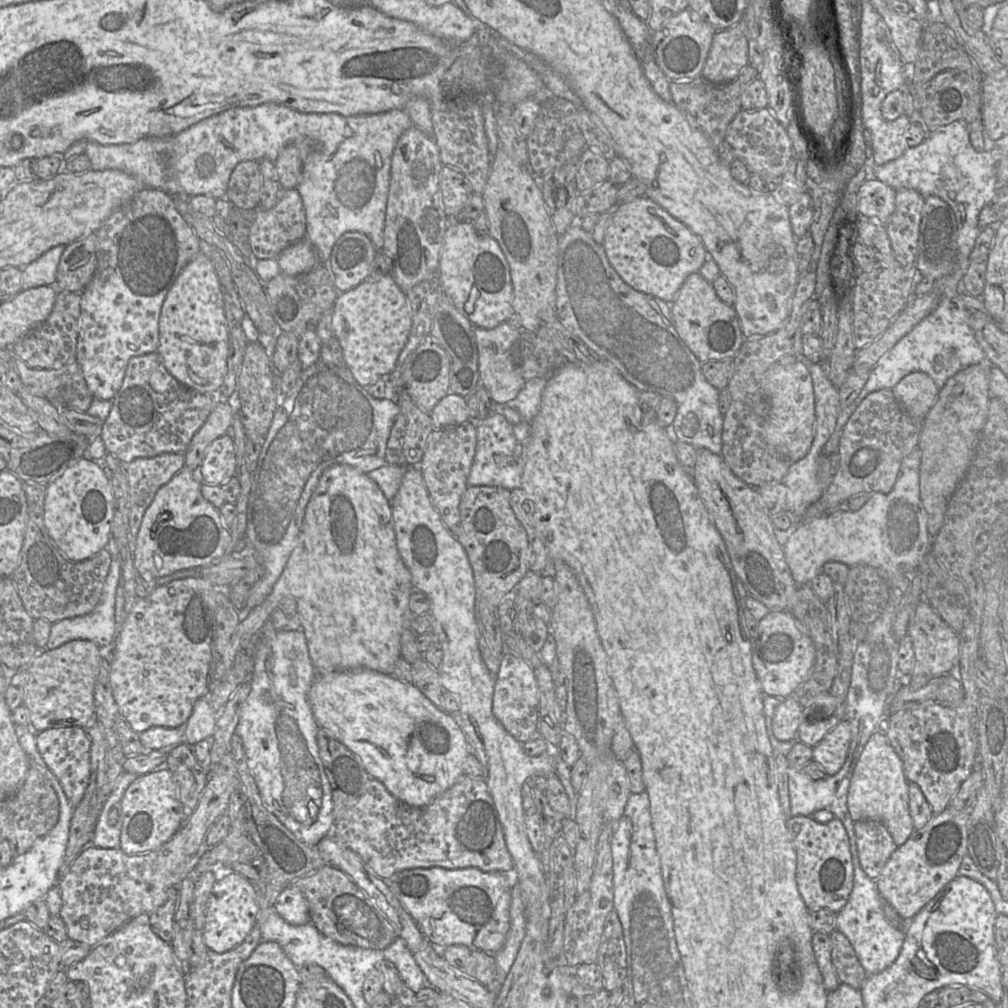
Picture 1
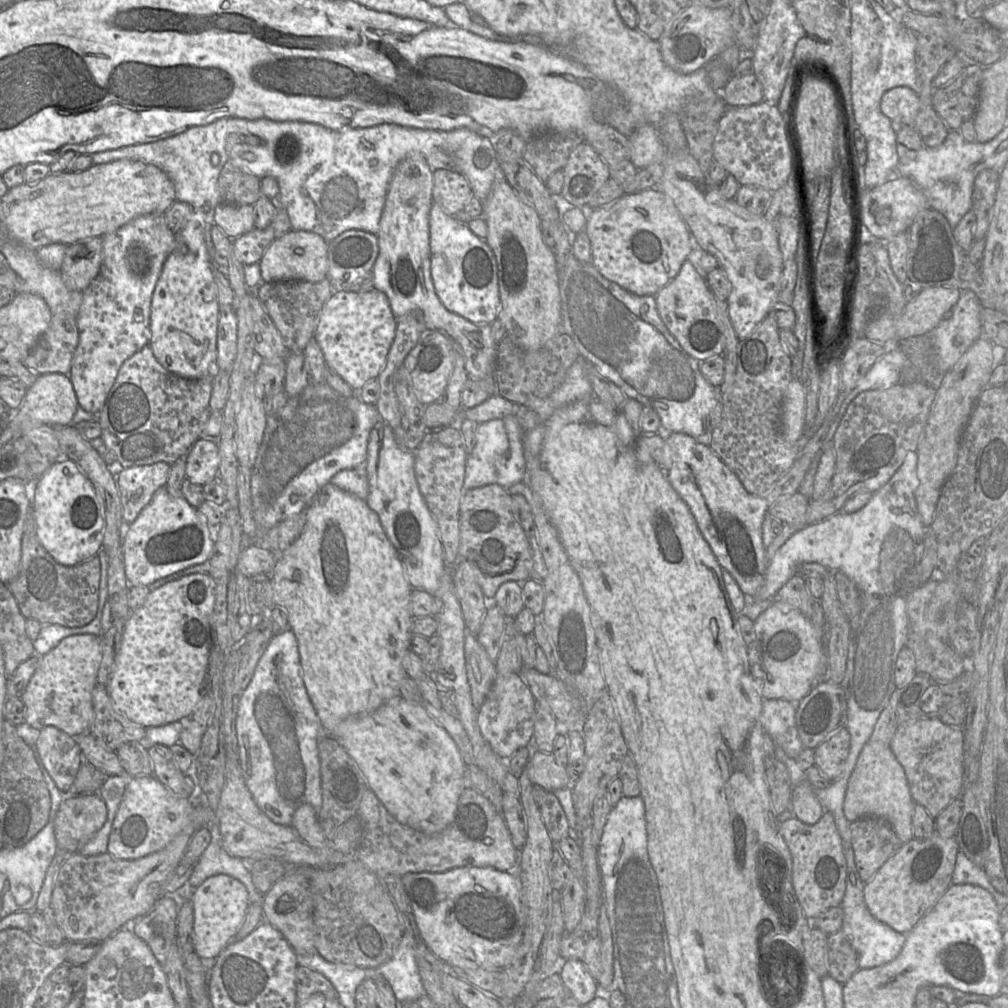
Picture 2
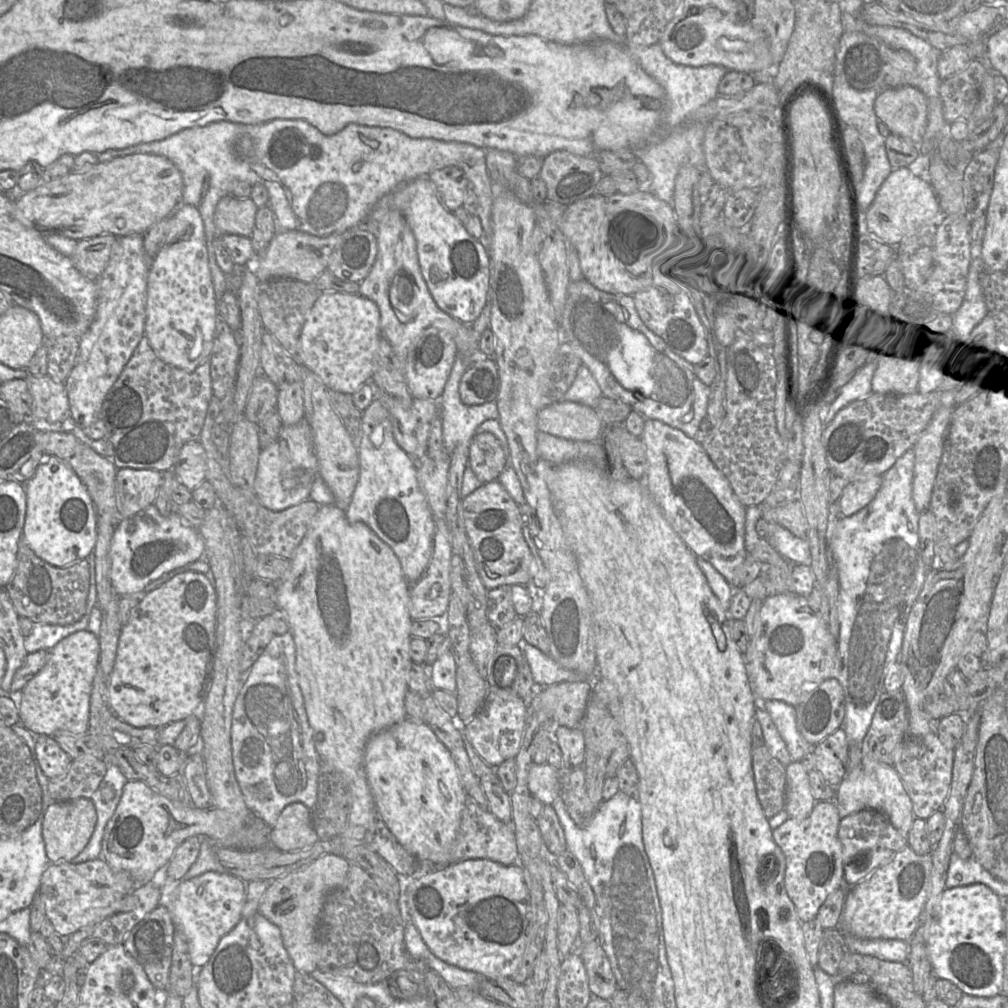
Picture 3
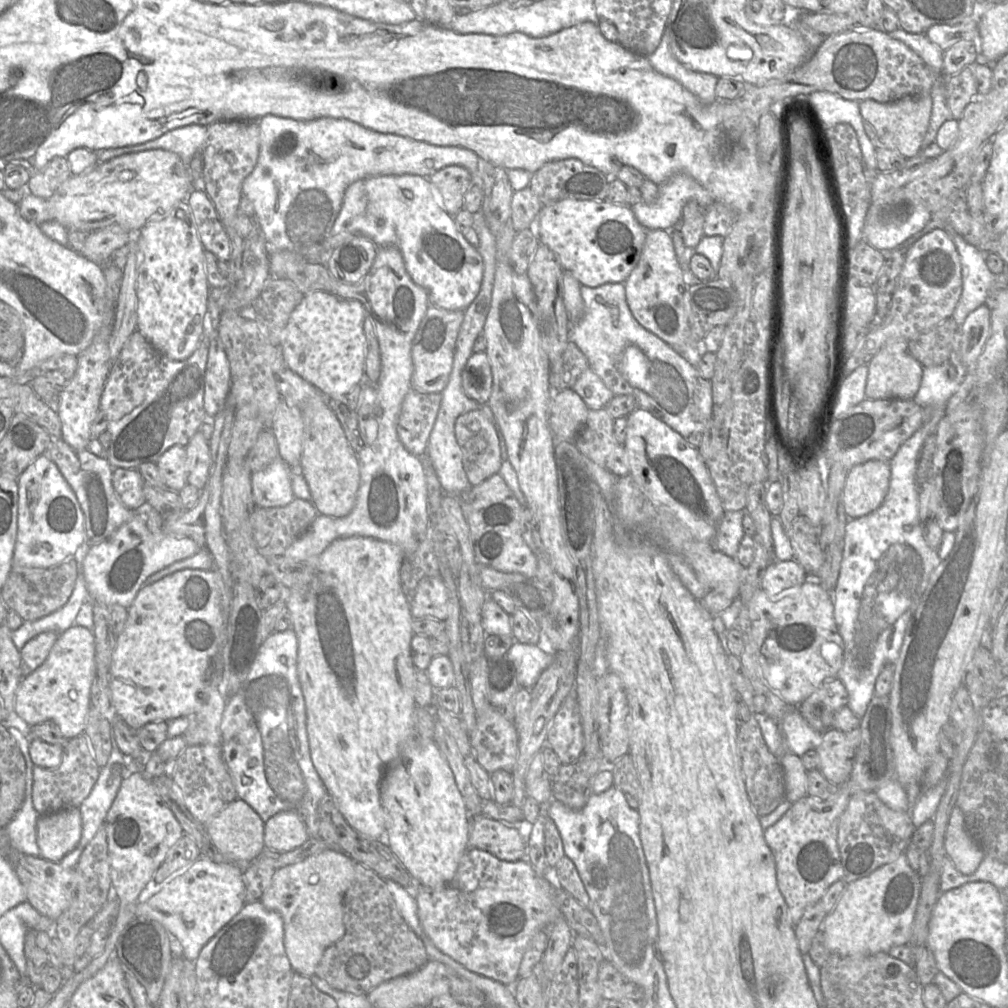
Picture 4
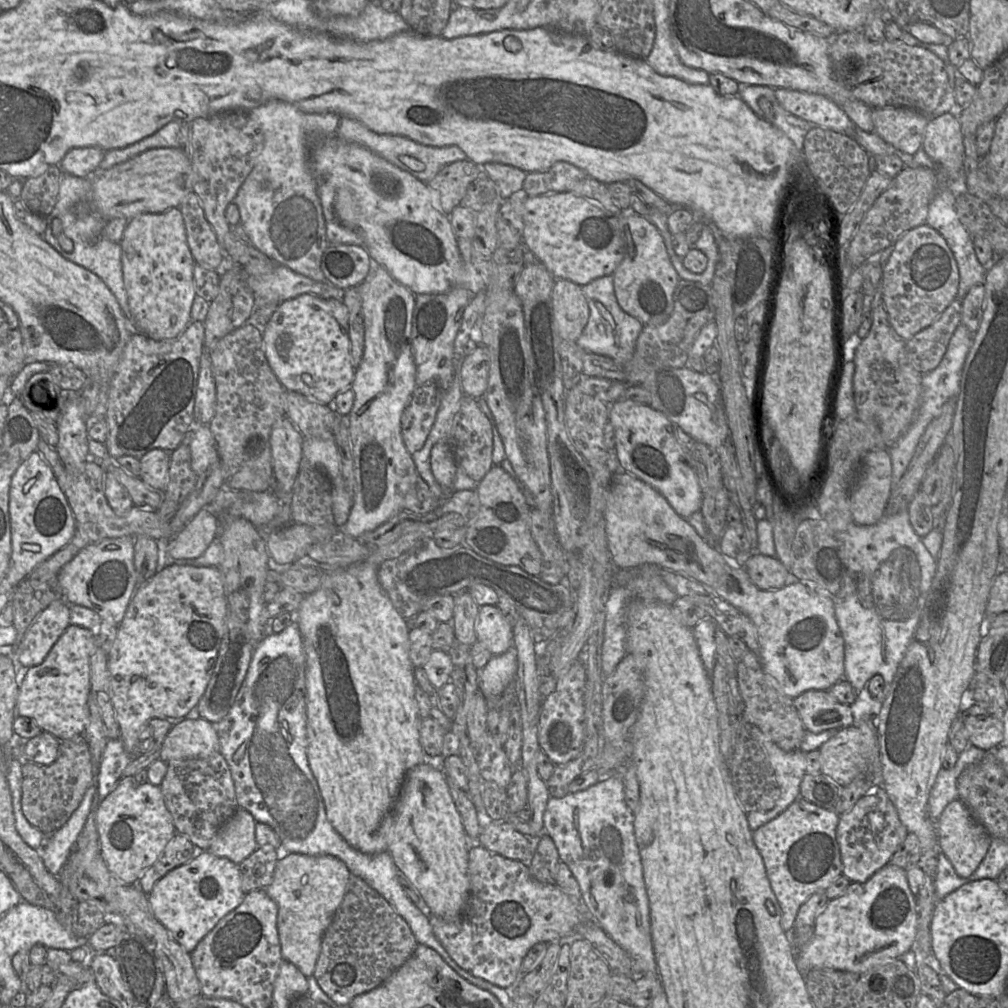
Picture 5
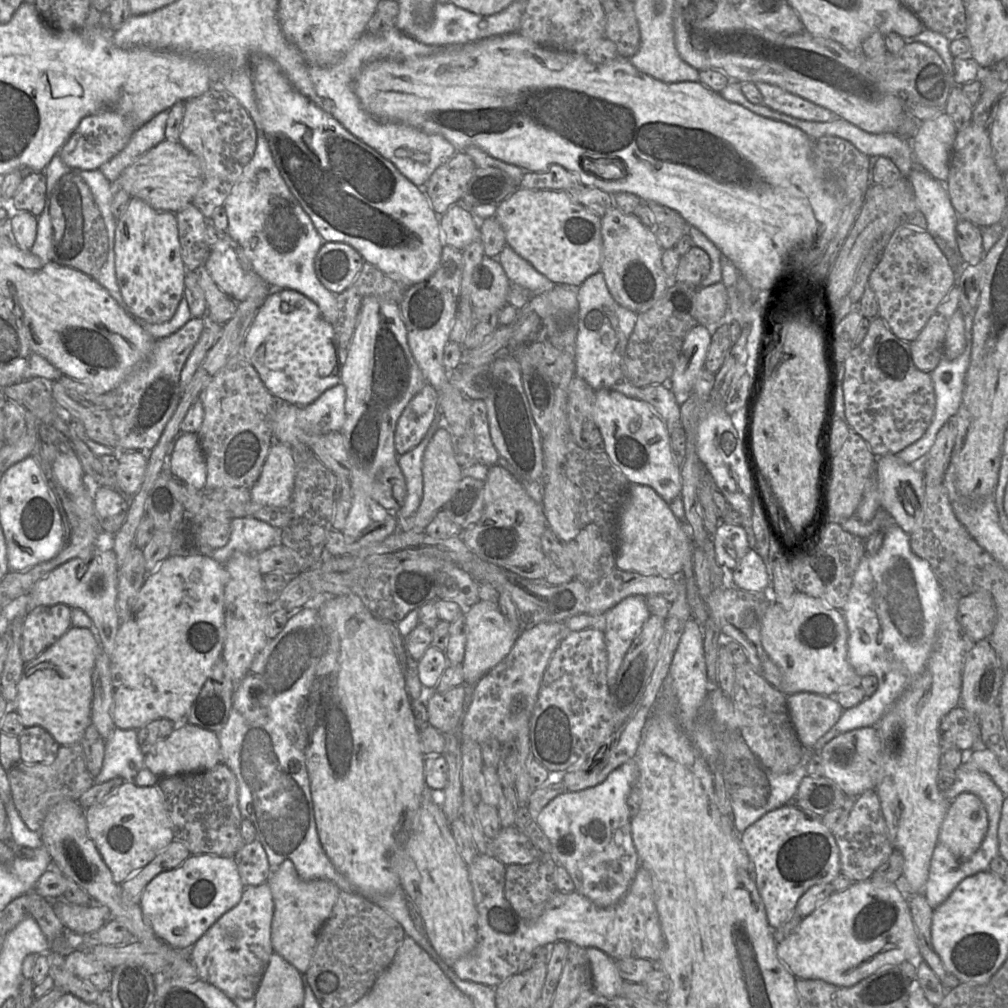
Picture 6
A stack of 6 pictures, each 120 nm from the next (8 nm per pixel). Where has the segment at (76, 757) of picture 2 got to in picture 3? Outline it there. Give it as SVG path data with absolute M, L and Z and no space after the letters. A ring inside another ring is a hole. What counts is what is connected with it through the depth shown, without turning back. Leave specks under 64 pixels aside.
M46 734L38 735L35 752L43 773L49 779L66 775L72 759L53 737Z

